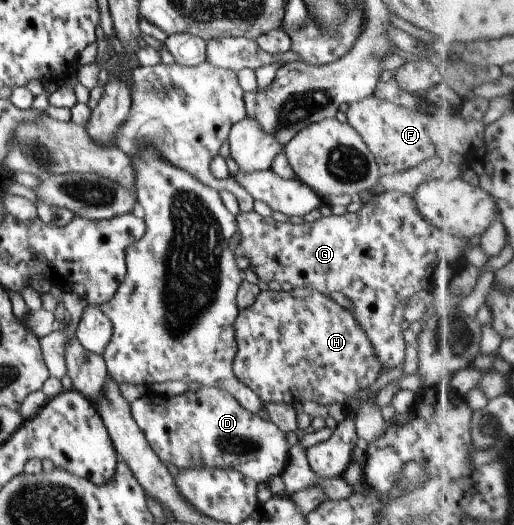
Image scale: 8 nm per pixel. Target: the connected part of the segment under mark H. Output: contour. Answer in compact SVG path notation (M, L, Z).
M309 286L304 288L293 288L291 292L285 291L272 291L270 289L260 291L256 302L246 308L246 310L239 310L238 318L234 322L234 332L236 332L236 344L238 344L238 352L234 357L232 368L236 378L245 384L249 389L254 392L254 395L261 402L276 403L276 404L291 404L293 402L303 403L306 400L312 400L323 406L330 406L331 404L339 404L342 409L350 410L350 401L357 396L360 391L371 388L372 384L376 382L381 375L383 367L380 360L376 358L376 352L368 340L368 336L364 334L364 328L360 328L360 324L356 322L356 318L352 316L350 310L337 304L328 295L321 292L314 291Z

